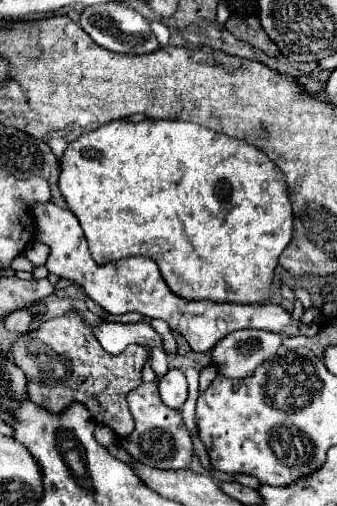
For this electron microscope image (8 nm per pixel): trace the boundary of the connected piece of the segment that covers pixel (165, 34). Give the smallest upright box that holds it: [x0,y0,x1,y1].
[151,21,169,47]

